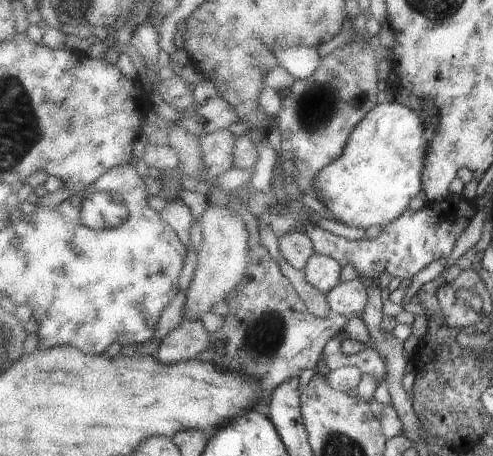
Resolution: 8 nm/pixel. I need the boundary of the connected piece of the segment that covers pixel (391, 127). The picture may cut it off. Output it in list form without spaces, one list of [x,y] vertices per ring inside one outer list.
[[[395,100],[378,104],[368,111],[367,116],[356,125],[342,156],[319,170],[315,178],[317,199],[323,203],[337,224],[356,230],[370,226],[384,228],[409,209],[410,198],[414,198],[423,190],[423,168],[430,142],[428,136],[424,137],[424,131],[424,122],[420,119],[419,110],[408,108]]]

